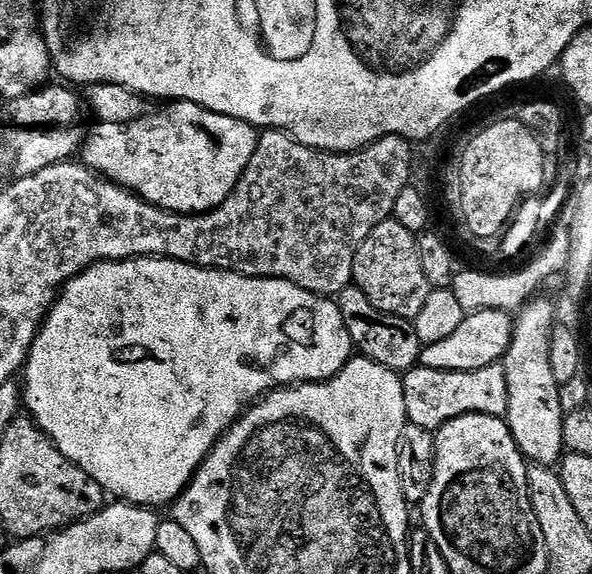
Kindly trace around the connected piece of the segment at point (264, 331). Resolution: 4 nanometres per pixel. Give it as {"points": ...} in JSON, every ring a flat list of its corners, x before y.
{"points":[[144,252,141,254,110,254,107,257,95,258,94,261,87,262,86,265,79,266,78,269,64,275,56,283,56,286,47,292,43,302,43,309,47,318,39,328,39,335,36,336,35,343,31,345,31,350,27,354,27,365,21,371,21,378,25,383,26,413,34,418,35,423,51,437,55,447,69,460,73,460,73,464,80,466,86,474,93,476,93,480,97,480,97,484,104,486,108,495,115,494,111,496,132,506,145,506,148,508,170,507,175,499,183,495,183,491,186,490,191,482,191,477,198,472,201,464,210,456,212,448,219,443,219,437,226,434,228,428,239,421,243,411,248,406,258,402,264,394,276,388,293,386,304,382,323,382,327,378,332,378,337,372,341,372,341,368,345,368,345,364,350,362,353,357,351,337,345,328,343,309,338,297,327,292,310,290,304,286,299,286,297,283,289,281,288,278,282,278,276,274,247,274,244,270,230,270,224,266,206,266,200,262,183,258,180,254,148,254]]}

